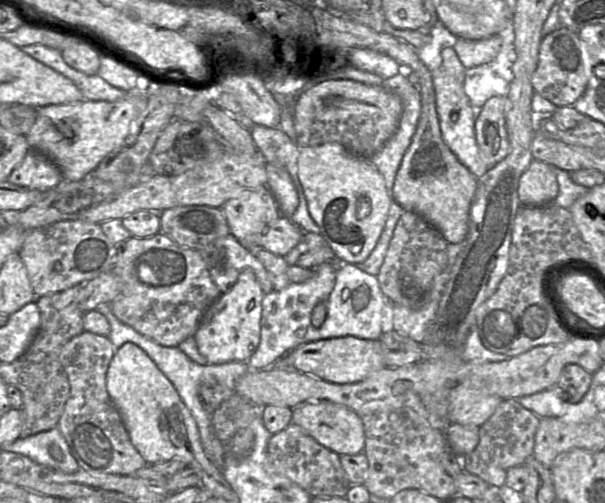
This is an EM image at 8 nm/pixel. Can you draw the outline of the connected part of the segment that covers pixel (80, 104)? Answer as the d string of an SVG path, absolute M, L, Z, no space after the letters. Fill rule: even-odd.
M135 87L132 91L126 92L126 96L124 98L114 102L82 100L82 101L68 103L68 104L53 104L53 105L37 108L36 121L34 125L31 127L28 134L26 135L27 142L31 147L31 149L42 148L55 157L55 159L58 161L58 163L61 165L63 169L62 180L71 181L71 182L80 181L83 178L85 178L87 175L92 173L95 170L95 168L98 166L98 164L102 161L103 158L105 158L108 154L110 154L115 149L122 146L122 144L124 143L125 139L127 138L130 132L130 124L132 120L134 120L146 108L148 99L149 98L147 96L147 87L146 87L146 92L137 90Z

